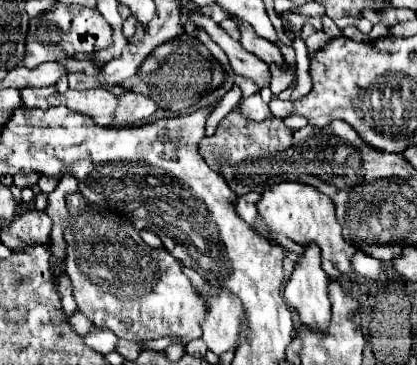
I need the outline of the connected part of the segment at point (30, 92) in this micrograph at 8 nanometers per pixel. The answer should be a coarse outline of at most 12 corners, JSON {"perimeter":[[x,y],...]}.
{"perimeter":[[55,87],[21,91],[23,105],[47,109],[47,97],[55,93]]}

